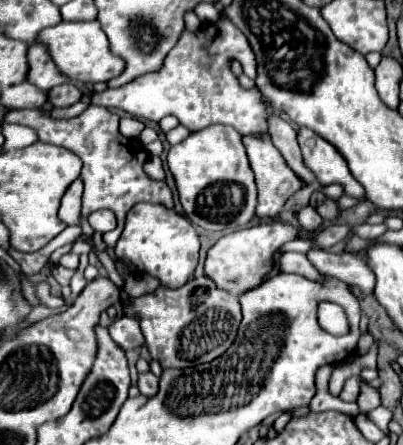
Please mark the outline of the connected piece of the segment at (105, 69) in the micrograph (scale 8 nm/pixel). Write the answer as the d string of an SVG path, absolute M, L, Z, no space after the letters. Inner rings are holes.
M92 20L92 22L60 22L58 26L40 30L38 36L34 38L34 44L42 44L48 50L52 62L58 66L58 70L64 76L68 76L70 80L106 82L124 70L124 60L110 54L108 38L96 20Z

